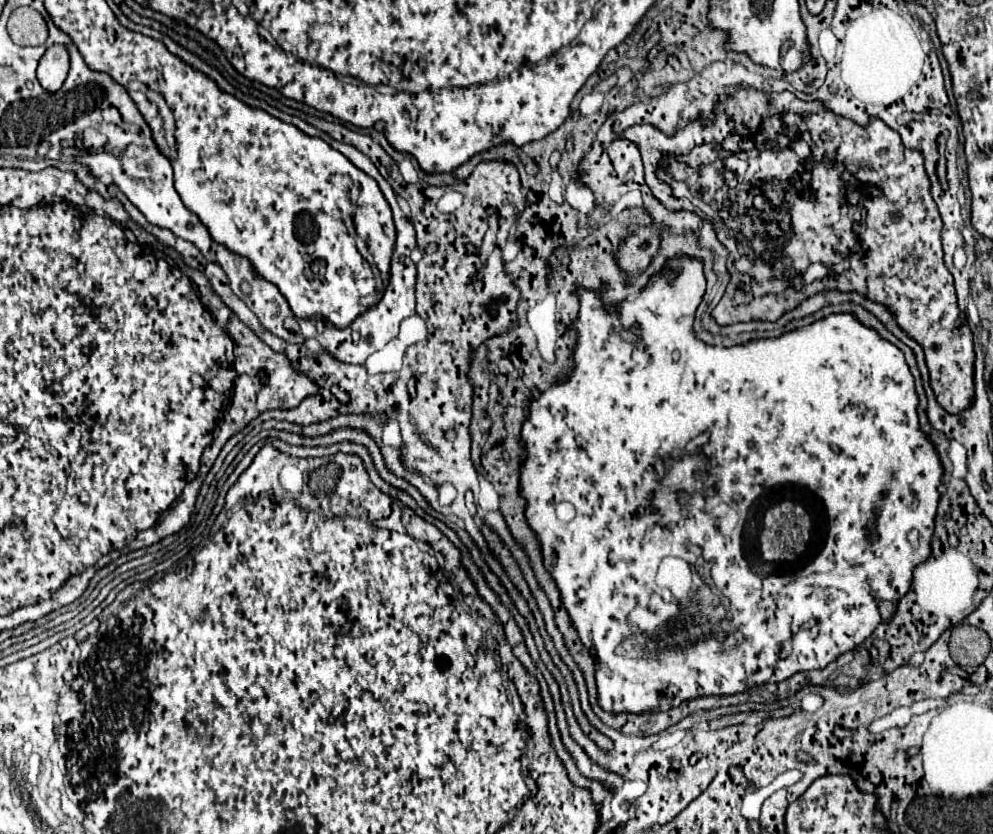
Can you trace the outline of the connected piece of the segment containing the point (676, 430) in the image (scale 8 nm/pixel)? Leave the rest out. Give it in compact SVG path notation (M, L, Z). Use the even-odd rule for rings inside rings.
M679 254L679 256L671 258L671 260L667 260L665 270L667 272L677 272L675 280L667 280L667 278L663 280L661 276L653 276L637 298L621 300L615 306L617 308L615 312L609 312L605 308L605 302L603 302L603 298L599 296L597 290L587 290L583 286L575 286L575 296L579 298L579 316L567 326L567 328L575 330L575 334L577 334L577 346L573 348L573 366L571 366L569 376L565 380L559 380L557 384L553 384L553 388L547 388L545 392L531 396L529 404L525 406L529 416L527 416L527 420L525 420L523 428L521 428L521 444L525 448L525 460L521 462L521 496L525 496L527 501L525 518L527 518L529 528L533 528L533 532L535 532L539 544L541 544L541 554L543 554L543 560L545 560L545 568L549 568L549 574L553 576L553 580L555 580L555 584L557 584L557 588L561 592L561 602L565 604L565 608L569 612L571 624L579 632L579 638L581 638L583 646L587 646L589 654L595 656L597 702L605 712L611 712L611 714L619 714L619 712L627 712L627 714L659 712L661 704L663 704L663 698L667 700L667 696L671 696L669 708L663 708L663 710L671 710L671 708L675 708L675 706L679 706L679 704L683 704L687 700L695 700L695 698L701 698L701 696L731 696L731 694L737 694L737 692L747 692L749 688L763 684L763 682L759 682L761 678L755 678L755 674L759 674L759 672L763 672L767 668L775 670L769 680L783 682L783 680L791 678L797 672L821 670L827 664L831 664L833 660L837 660L837 656L841 656L845 652L851 652L853 648L863 644L875 632L877 624L883 622L877 600L881 598L885 602L899 602L909 592L913 568L917 564L925 562L931 556L931 536L933 536L933 528L935 528L935 512L937 512L939 498L941 498L939 486L941 486L941 476L943 476L943 464L939 460L939 454L937 454L935 444L931 442L931 438L925 432L921 432L919 414L917 414L919 396L915 392L915 378L913 378L913 374L911 374L911 370L909 370L909 366L905 362L903 352L895 344L891 344L889 340L883 340L873 328L861 324L855 318L855 314L839 312L839 314L829 314L829 316L825 316L825 318L821 318L821 320L817 320L817 322L813 322L809 326L803 326L803 328L797 328L793 332L781 334L777 338L749 340L747 344L737 344L737 346L731 346L731 348L711 346L711 344L705 344L703 340L699 340L695 336L695 332L693 332L695 310L697 310L697 306L701 304L701 300L705 296L705 284L707 284L705 274L703 274L703 260L691 258L687 254ZM683 446L685 446L685 458L679 461L669 460L664 463L666 474L661 482L660 478L658 479L653 493L652 511L660 512L662 516L660 519L661 525L671 524L669 526L657 526L659 514L649 514L651 490L653 490L653 472L661 476L663 474L661 458L667 458L671 454L673 454L673 458L681 458L683 456ZM701 450L705 450L705 454L713 460L713 468L709 470L709 482L715 482L717 496L725 504L729 504L731 508L736 509L739 514L739 522L731 534L723 534L719 530L716 521L707 514L710 507L714 506L714 501L717 501L717 498L706 499L705 503L703 498L695 496L693 502L691 502L689 514L689 501L684 504L677 503L675 494L680 490L688 492L690 498L698 491L704 497L714 495L712 489L703 489L700 481L701 472L706 471L711 466L708 461L705 462L705 456L703 456ZM777 484L799 484L799 486L807 488L807 514L811 516L811 534L809 534L809 542L807 542L805 552L799 558L791 560L791 562L769 562L769 560L765 560L763 554L761 554L761 536L743 536L745 534L743 532L744 523L748 514L746 509L751 508L751 504L767 488L773 488ZM561 500L571 502L575 506L575 510L577 510L577 516L571 522L561 522L555 516L555 504L561 502ZM641 508L645 510L645 516L643 518L633 518L631 514L641 510ZM911 528L917 528L919 536L921 536L917 550L913 550L911 544L905 538L905 534ZM691 538L697 538L697 540L693 540L693 544L699 544L701 550L703 550L703 564L701 566L707 566L709 576L713 580L713 586L723 594L723 598L727 598L727 614L729 614L729 622L731 622L731 634L727 638L721 638L721 640L717 636L704 637L695 643L689 643L682 649L669 646L663 650L658 650L657 654L631 653L631 650L629 654L621 646L621 642L623 642L623 608L629 608L629 602L639 600L639 590L637 588L641 588L641 586L635 584L637 582L635 578L653 578L653 563L656 569L661 559L673 554L675 550L677 550L677 555L687 557L695 576L702 575L703 570L696 566L696 555L686 548ZM781 642L791 644L791 652L789 652L787 658L779 656Z

